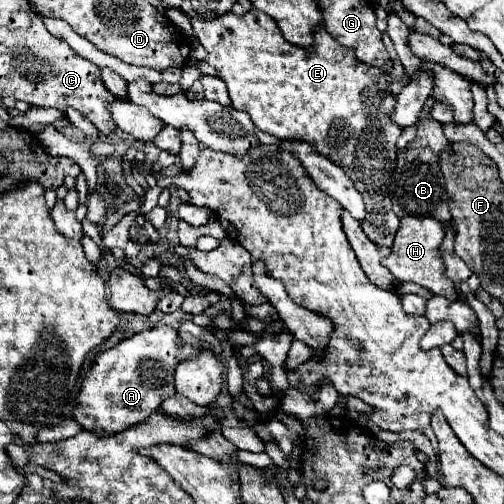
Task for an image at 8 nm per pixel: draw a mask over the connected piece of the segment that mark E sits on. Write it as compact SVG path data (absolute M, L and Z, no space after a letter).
M258 9L242 15L226 11L214 19L189 20L208 51L204 61L216 67L220 79L224 79L234 109L246 111L258 129L280 139L300 137L320 155L340 163L364 197L368 217L362 221L362 229L366 237L392 247L400 219L392 211L388 183L402 129L390 125L390 109L396 97L388 91L386 73L358 61L352 49L342 47L322 27L314 31L312 47L292 45L282 37L276 21Z

